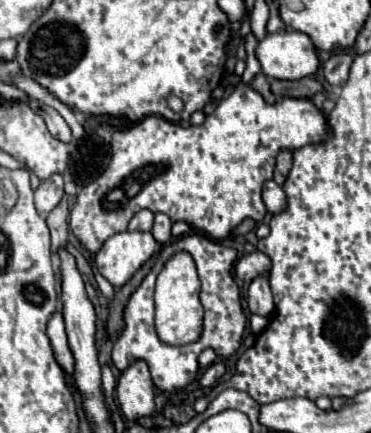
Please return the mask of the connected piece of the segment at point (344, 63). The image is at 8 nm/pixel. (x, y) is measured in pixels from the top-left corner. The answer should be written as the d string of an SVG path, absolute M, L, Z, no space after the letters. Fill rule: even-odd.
M336 53L332 55L324 65L322 65L322 73L326 77L326 81L334 87L342 87L346 83L346 79L350 77L348 71L350 71L350 63L352 63L352 57L348 53Z

